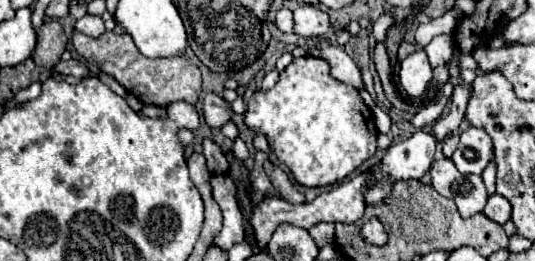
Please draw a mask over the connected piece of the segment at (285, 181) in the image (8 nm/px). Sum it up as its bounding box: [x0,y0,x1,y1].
[264,160,304,205]

